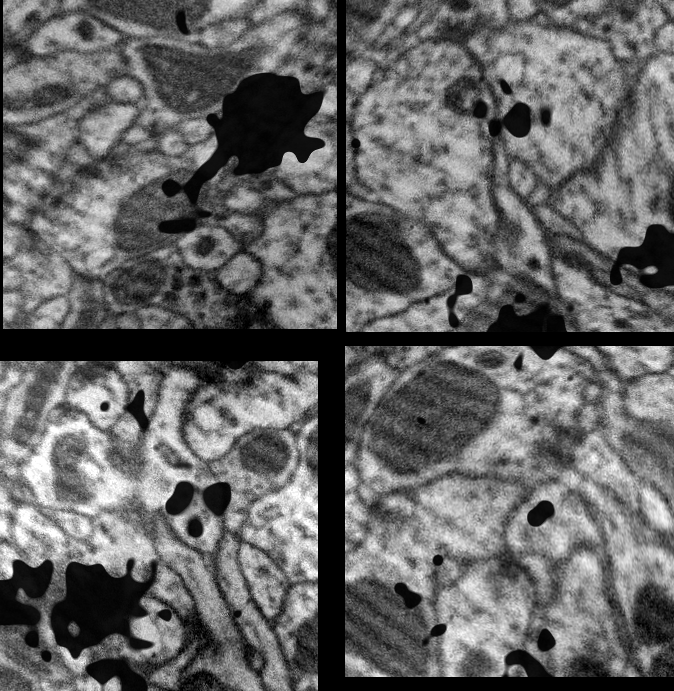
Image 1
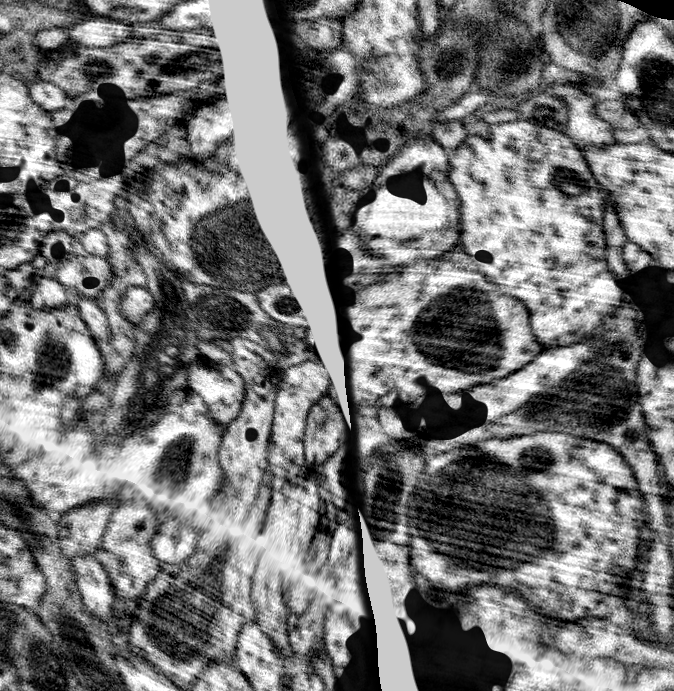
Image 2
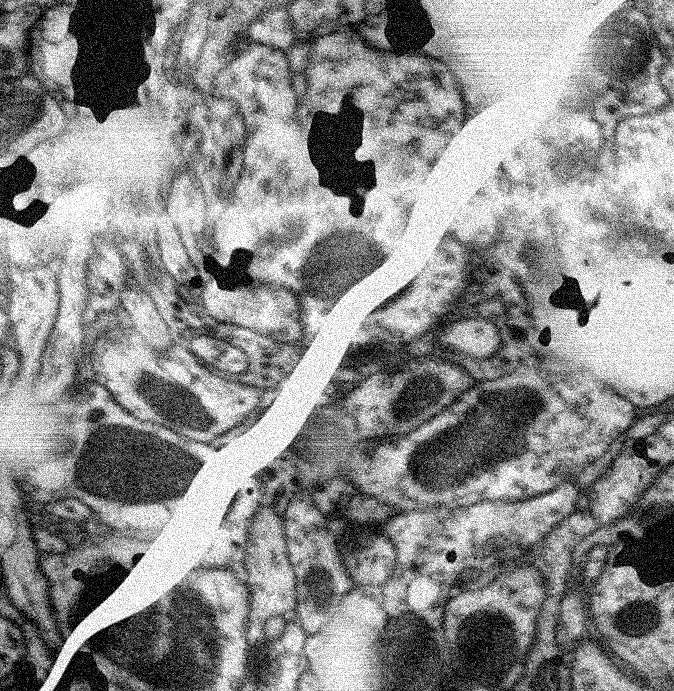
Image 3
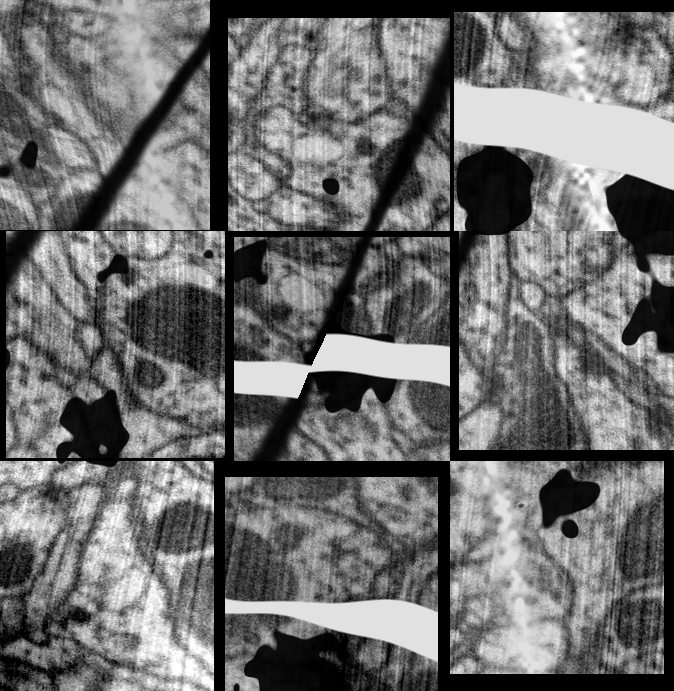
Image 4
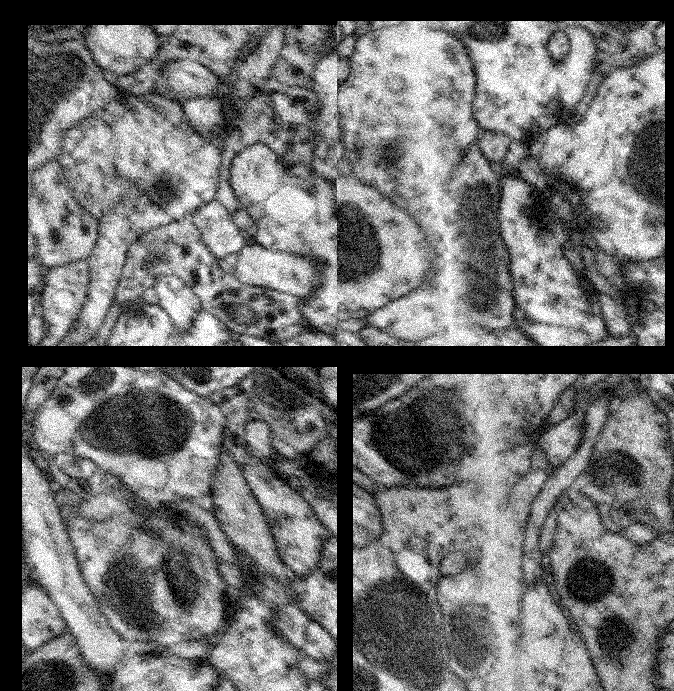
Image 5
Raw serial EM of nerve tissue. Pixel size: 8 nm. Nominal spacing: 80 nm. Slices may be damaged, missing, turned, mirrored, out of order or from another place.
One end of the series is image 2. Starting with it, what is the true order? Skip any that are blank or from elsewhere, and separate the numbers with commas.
2, 1, 4, 5, 3

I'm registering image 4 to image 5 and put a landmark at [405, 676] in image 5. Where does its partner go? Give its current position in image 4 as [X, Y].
[197, 368]

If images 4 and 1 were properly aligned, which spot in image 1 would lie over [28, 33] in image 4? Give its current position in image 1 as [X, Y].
[32, 535]

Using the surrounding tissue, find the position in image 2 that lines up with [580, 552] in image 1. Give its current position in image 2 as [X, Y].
[605, 660]

